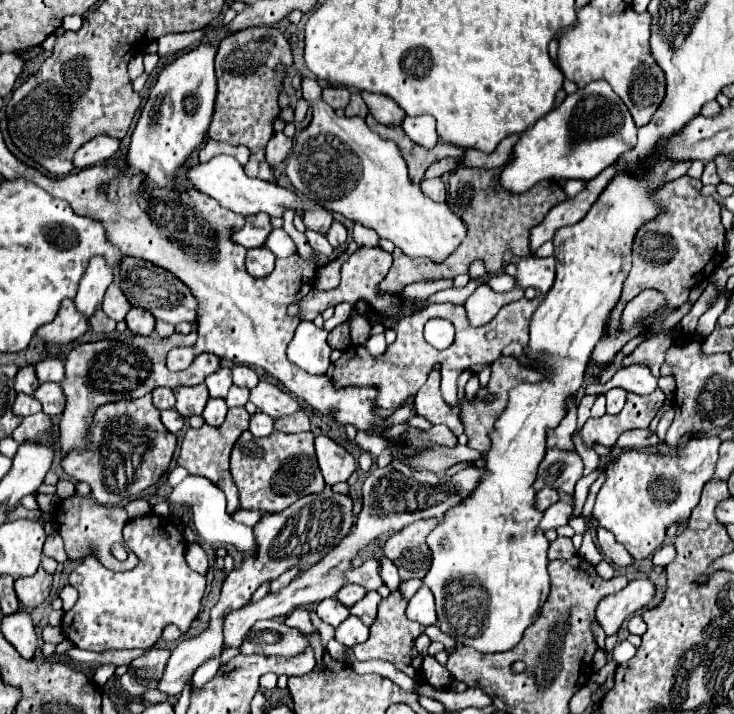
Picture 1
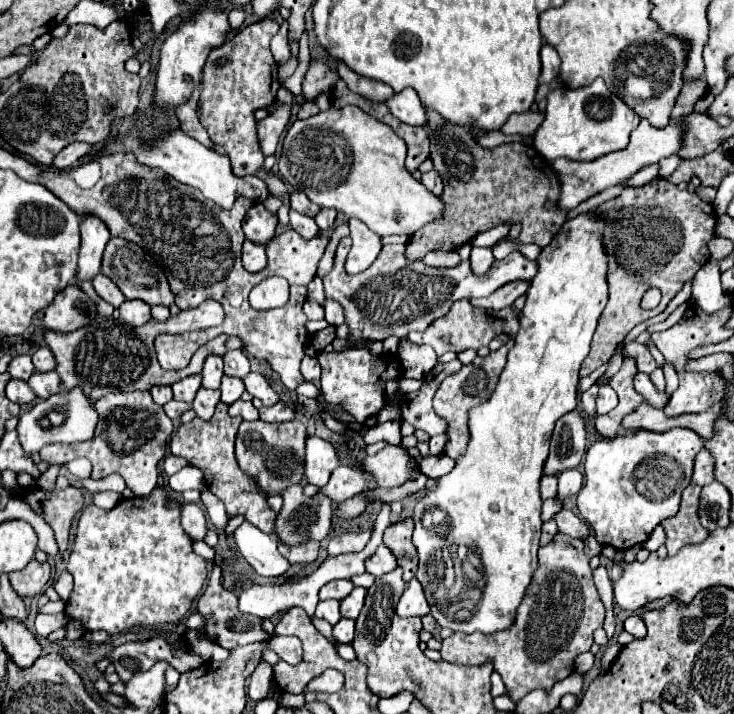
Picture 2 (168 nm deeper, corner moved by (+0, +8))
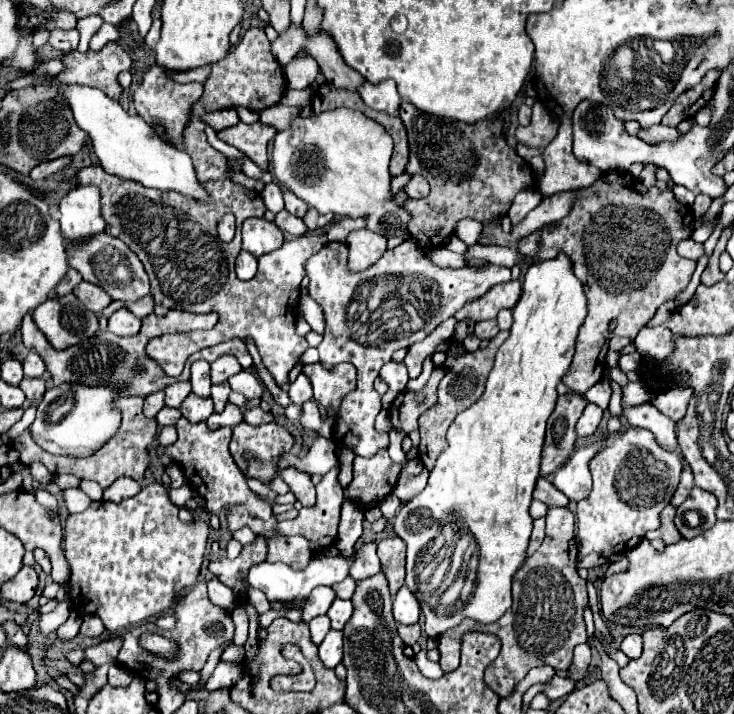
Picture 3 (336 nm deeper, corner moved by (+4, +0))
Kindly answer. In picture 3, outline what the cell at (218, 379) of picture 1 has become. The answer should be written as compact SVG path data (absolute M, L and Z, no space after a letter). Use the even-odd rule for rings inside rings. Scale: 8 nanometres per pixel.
M198 360L190 366L190 384L192 384L192 392L196 396L208 398L210 396L210 364L206 360Z

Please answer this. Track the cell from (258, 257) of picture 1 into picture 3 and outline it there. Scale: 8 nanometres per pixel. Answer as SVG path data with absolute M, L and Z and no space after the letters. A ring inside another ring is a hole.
M242 250L236 258L236 274L240 280L250 280L252 276L256 276L256 266L258 266L258 258L252 256L250 252Z

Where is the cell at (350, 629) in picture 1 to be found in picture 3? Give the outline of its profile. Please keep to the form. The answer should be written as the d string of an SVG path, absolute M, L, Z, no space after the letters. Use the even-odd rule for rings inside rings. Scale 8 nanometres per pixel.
M330 630L324 642L318 646L318 656L326 668L334 670L342 660L342 632Z

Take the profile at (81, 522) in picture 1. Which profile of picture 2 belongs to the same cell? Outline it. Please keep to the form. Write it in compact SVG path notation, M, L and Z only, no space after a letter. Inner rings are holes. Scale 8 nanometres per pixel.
M68 486L64 490L50 490L50 492L34 488L34 494L30 494L30 490L24 490L20 492L20 496L26 498L38 510L38 514L52 526L58 548L60 552L64 552L68 548L72 520L86 506L80 488Z

